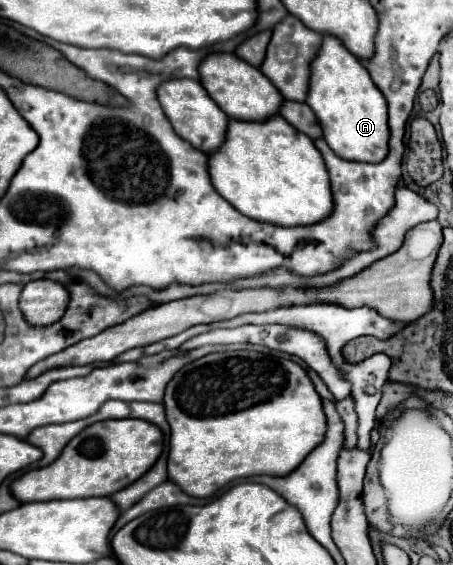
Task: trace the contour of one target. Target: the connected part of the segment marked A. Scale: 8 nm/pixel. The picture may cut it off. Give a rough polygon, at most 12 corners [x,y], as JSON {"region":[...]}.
{"region":[[326,36],[308,106],[344,160],[388,156],[388,106]]}

